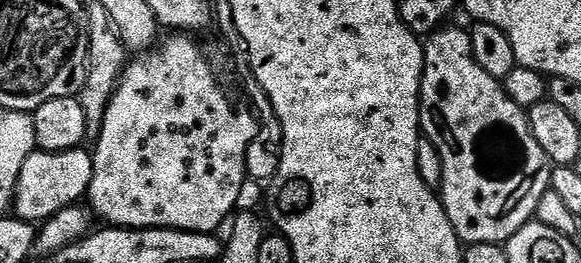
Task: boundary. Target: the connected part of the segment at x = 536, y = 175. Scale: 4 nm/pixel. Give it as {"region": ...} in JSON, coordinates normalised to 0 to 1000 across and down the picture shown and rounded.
{"region":[[[775,99],[749,118],[730,163],[723,498],[754,570],[754,605],[761,616],[761,791],[771,810],[771,840],[778,840],[790,909],[802,932],[869,932],[902,852],[921,829],[919,798],[931,779],[940,726],[943,741],[950,624],[916,506],[910,433],[874,369],[859,304],[833,278],[816,228],[809,118]]]}

